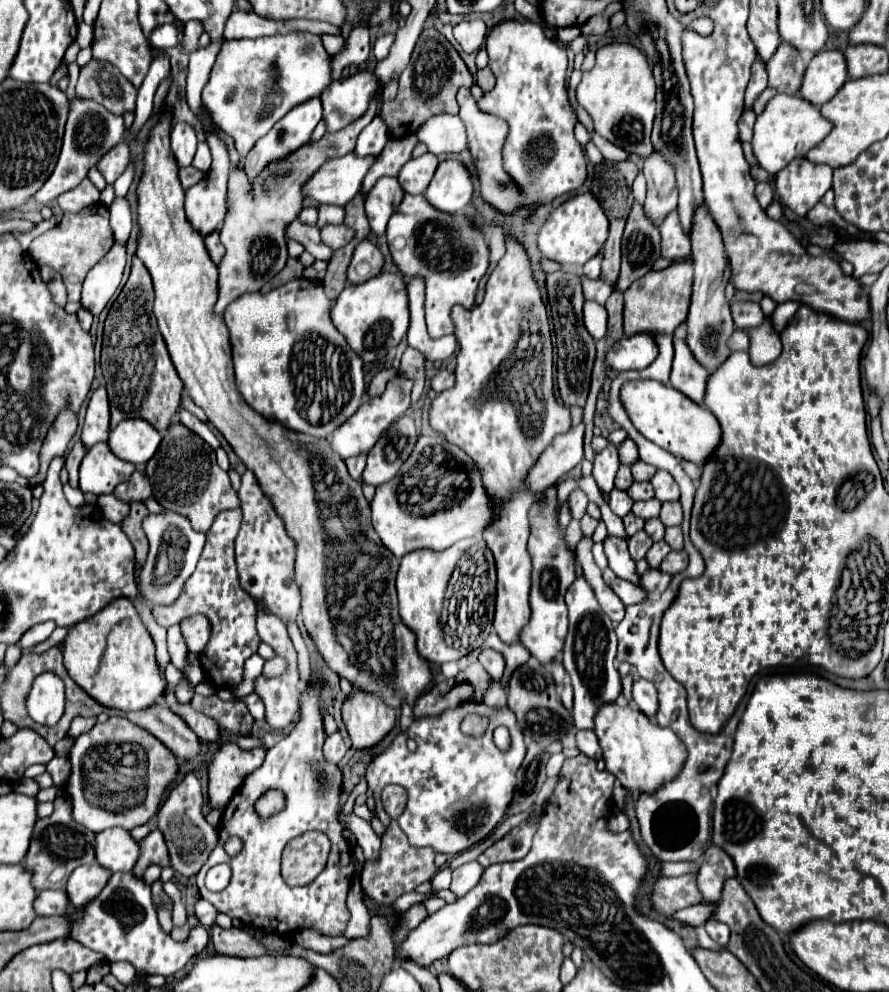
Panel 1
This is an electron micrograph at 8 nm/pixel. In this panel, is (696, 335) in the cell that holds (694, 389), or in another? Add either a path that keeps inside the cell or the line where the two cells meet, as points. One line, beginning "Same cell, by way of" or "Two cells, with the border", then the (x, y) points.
Two cells, with the border (686, 339), (694, 358), (711, 373)

